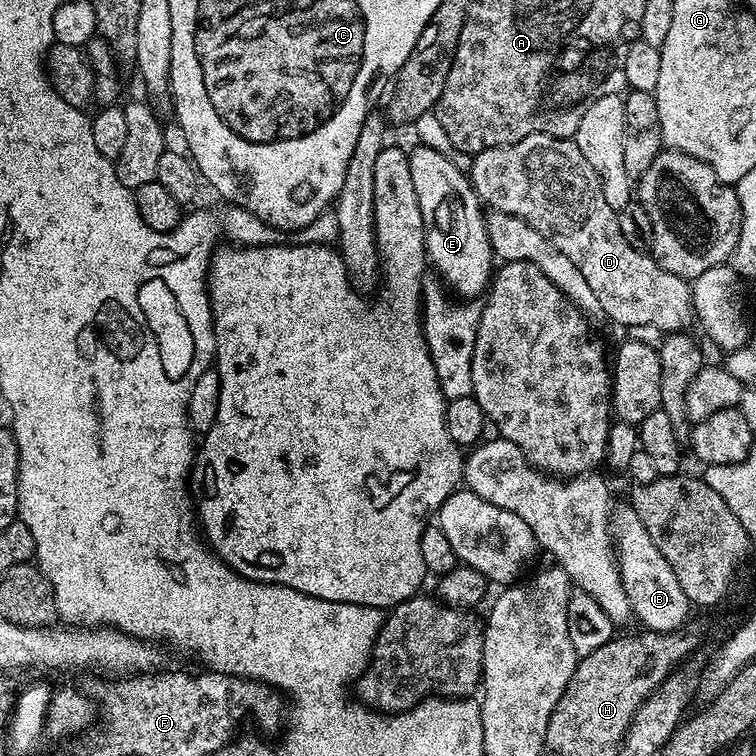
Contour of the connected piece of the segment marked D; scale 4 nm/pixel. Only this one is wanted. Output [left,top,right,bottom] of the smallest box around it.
[470,132,694,334]

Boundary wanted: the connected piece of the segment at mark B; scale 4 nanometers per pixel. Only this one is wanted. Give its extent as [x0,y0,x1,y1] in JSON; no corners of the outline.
[610,506,692,632]

